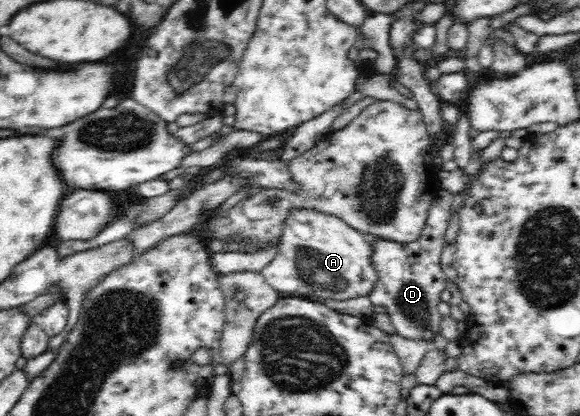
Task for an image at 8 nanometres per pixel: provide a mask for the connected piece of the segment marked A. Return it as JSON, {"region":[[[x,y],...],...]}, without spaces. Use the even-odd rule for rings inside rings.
{"region":[[[288,209],[281,229],[281,242],[275,258],[261,269],[266,281],[281,296],[311,297],[320,301],[346,301],[366,296],[376,285],[378,274],[372,268],[369,236],[343,219],[317,209]]]}

